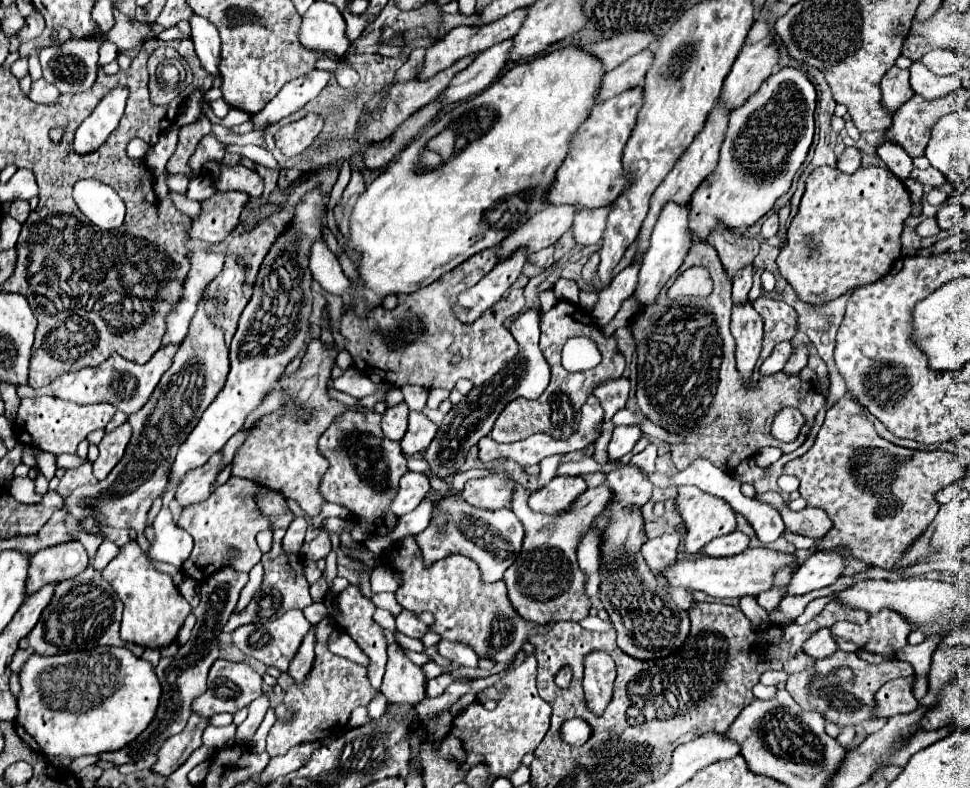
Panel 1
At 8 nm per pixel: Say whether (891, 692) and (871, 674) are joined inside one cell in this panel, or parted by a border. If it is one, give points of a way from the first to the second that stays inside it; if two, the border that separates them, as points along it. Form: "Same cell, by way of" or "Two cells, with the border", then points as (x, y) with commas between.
Two cells, with the border (877, 718), (877, 716), (875, 716), (875, 694), (882, 688), (882, 685), (885, 685), (888, 681), (893, 681), (897, 678), (913, 676)

